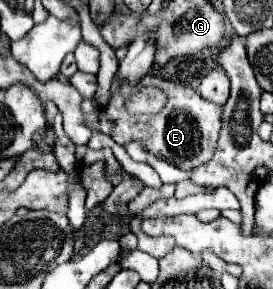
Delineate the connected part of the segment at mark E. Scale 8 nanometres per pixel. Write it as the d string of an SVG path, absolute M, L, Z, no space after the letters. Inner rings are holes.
M148 73L146 77L140 79L140 83L142 85L154 85L154 87L160 87L162 91L166 91L166 95L168 95L166 107L158 115L130 117L130 113L126 113L124 101L126 101L126 97L130 97L132 85L122 83L112 93L108 105L104 107L106 117L114 123L114 129L112 129L110 137L120 145L126 145L130 141L140 141L146 151L150 151L158 159L164 159L164 161L176 165L178 169L190 171L194 167L200 167L200 165L208 163L214 155L214 149L216 149L216 139L218 139L220 127L222 127L224 107L202 99L202 95L198 91L190 89L190 87L176 85L174 81L166 81L158 75Z

